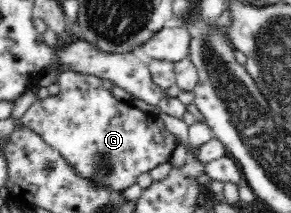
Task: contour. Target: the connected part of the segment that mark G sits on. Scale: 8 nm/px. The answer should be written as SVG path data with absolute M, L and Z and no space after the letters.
M71 68L57 78L59 93L36 100L21 116L22 124L36 131L55 148L76 175L103 190L124 192L144 172L169 162L179 142L155 113L145 113L112 95L111 80Z

